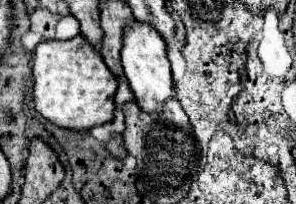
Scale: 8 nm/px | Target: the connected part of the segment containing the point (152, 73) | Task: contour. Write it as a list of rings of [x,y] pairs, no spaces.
[[[133,22],[127,26],[123,36],[123,48],[121,48],[121,60],[123,70],[129,80],[129,86],[135,94],[137,106],[147,114],[157,114],[163,110],[165,102],[173,96],[173,78],[171,78],[171,62],[167,58],[165,42],[157,32],[153,32],[151,26]]]

